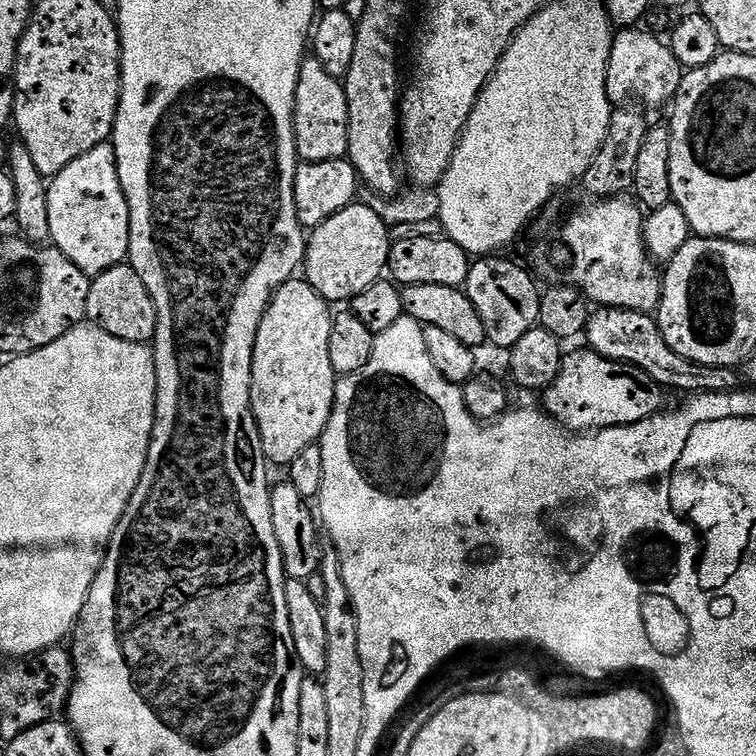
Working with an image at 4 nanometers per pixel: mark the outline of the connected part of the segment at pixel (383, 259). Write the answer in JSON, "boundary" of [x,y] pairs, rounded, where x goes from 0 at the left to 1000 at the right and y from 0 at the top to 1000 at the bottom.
{"boundary":[[[467,267],[459,275],[443,280],[438,288],[426,292],[419,302],[411,303],[406,313],[407,332],[399,351],[405,361],[405,369],[415,384],[421,384],[423,390],[435,399],[443,397],[464,398],[478,389],[488,385],[499,374],[503,358],[512,356],[516,349],[519,336],[520,313],[513,313],[513,302],[508,298],[508,291],[492,275],[485,275],[478,267]]]}

